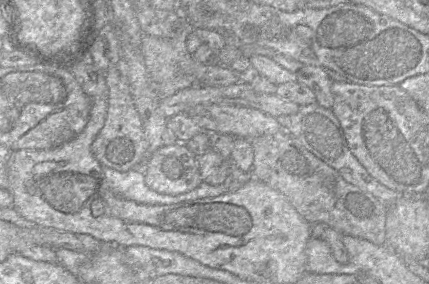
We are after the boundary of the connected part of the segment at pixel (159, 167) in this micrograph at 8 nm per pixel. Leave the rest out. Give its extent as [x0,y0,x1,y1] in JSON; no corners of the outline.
[143,144,202,195]

